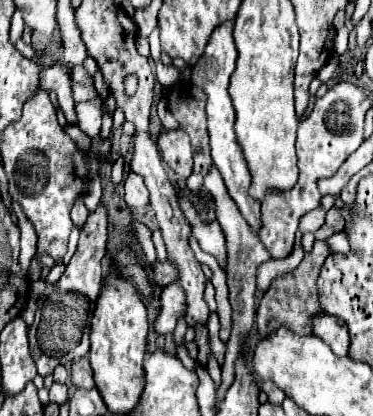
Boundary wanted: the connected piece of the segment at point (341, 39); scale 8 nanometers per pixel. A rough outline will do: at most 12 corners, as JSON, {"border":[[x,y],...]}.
{"border":[[348,29],[336,31],[334,50],[343,55],[348,48]]}

